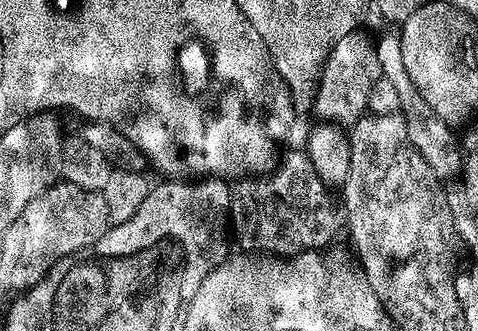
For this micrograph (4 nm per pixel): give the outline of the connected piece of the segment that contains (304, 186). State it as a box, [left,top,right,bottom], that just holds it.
[227,148,329,255]

